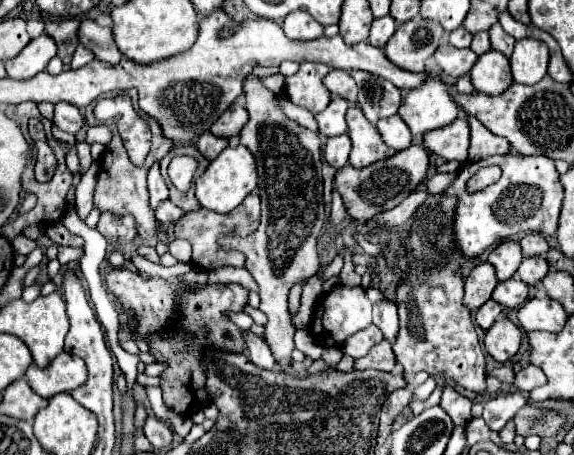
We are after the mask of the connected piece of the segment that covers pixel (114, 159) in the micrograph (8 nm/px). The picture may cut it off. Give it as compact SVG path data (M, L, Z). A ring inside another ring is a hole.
M132 88L126 92L131 100L136 112L148 123L152 132L151 148L144 160L142 166L134 166L132 162L128 162L128 154L126 154L126 148L122 139L117 131L115 120L111 121L109 127L112 130L113 137L112 142L108 144L108 150L102 154L102 160L100 160L100 172L98 172L98 184L96 184L96 190L94 190L94 206L98 208L98 212L110 212L114 216L124 216L126 212L134 216L136 220L136 230L138 230L138 236L142 240L152 240L158 232L158 222L154 218L154 210L150 208L150 202L148 202L148 188L146 188L146 170L150 168L150 162L156 162L156 160L162 160L170 148L172 148L172 142L166 142L166 138L162 138L162 132L160 132L160 126L158 122L152 117L143 112L138 105L138 92Z

